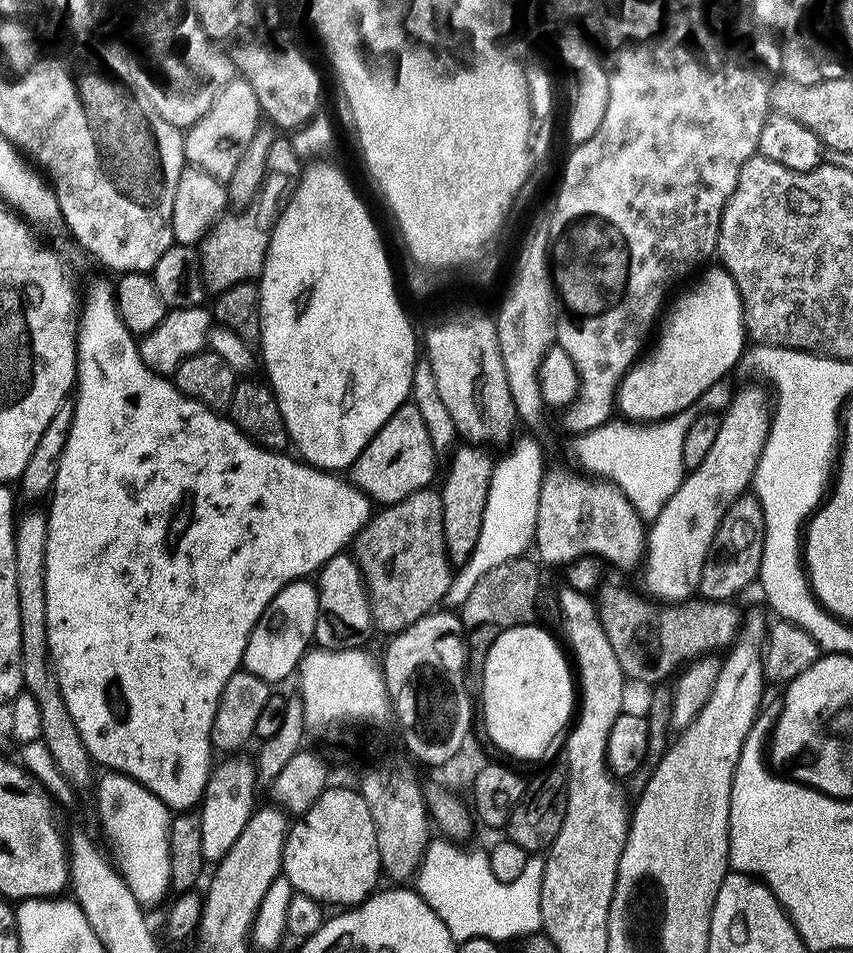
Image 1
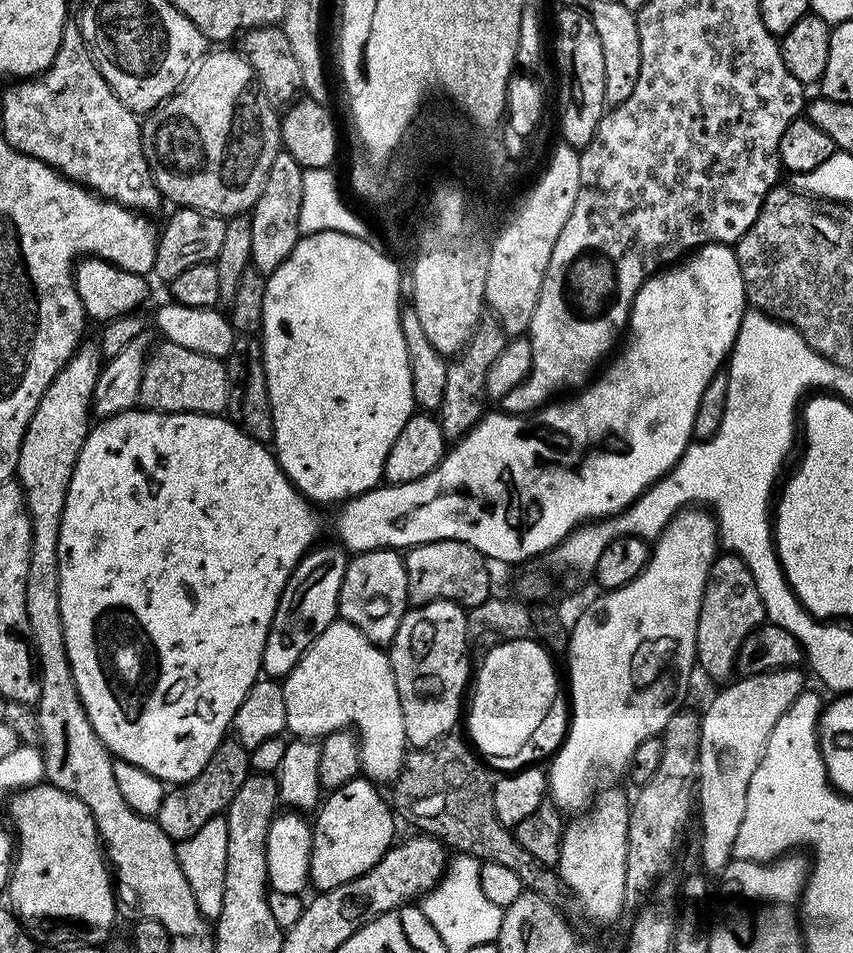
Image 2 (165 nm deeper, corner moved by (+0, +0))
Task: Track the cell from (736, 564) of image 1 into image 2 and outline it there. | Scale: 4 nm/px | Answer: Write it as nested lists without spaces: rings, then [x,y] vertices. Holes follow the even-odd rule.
[[[735,554],[717,555],[716,560],[710,566],[710,574],[702,594],[702,610],[698,614],[696,659],[699,671],[704,671],[712,680],[727,681],[733,675],[736,655],[740,653],[742,642],[755,628],[759,628],[761,624],[765,623],[765,620],[764,603],[758,594],[754,574],[750,574],[744,559]]]

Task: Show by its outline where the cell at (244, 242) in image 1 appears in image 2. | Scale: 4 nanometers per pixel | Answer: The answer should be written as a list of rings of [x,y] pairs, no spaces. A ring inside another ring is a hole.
[[[281,150],[274,158],[274,166],[270,166],[266,186],[262,186],[262,194],[250,213],[254,234],[252,264],[263,274],[271,274],[278,270],[278,266],[286,262],[290,250],[294,250],[294,246],[300,241],[299,207],[302,206],[304,171],[289,152]]]

